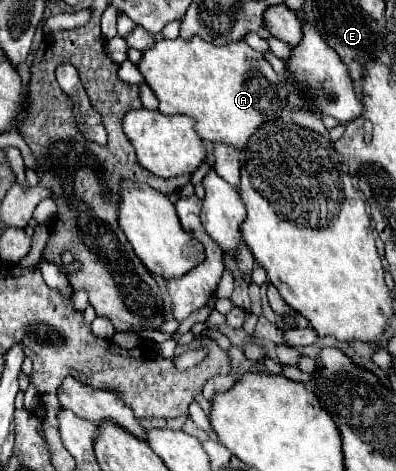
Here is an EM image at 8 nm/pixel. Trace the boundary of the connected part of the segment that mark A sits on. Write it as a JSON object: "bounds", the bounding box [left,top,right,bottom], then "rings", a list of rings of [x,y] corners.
{"bounds":[136,36,288,148],"rings":[[[182,36],[176,40],[164,38],[144,50],[136,66],[158,98],[158,110],[194,118],[194,130],[204,142],[226,142],[234,148],[246,148],[248,138],[264,120],[280,118],[288,98],[280,76],[244,40],[216,46],[200,36],[190,40]]]}

